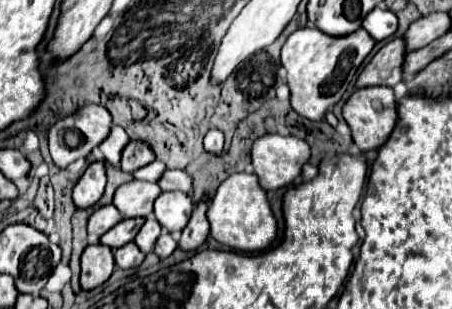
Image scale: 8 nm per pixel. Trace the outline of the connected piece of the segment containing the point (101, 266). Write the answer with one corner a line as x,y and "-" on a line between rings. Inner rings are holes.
101,243
87,245
81,255
81,287
95,289
103,285
111,277
113,267
115,261
109,247
103,247

